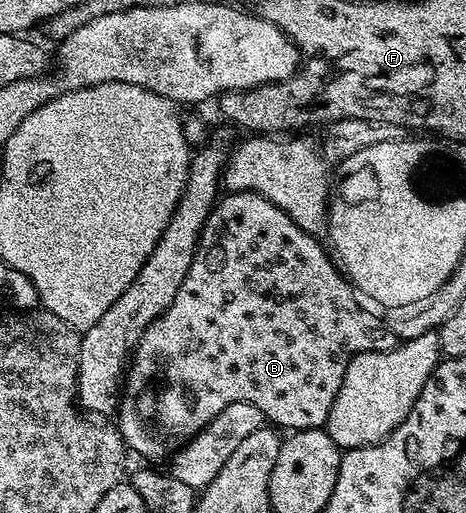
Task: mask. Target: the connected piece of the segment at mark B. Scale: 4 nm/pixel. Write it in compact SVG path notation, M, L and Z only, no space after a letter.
M236 190L225 196L215 201L214 209L211 210L206 221L206 227L198 236L194 259L188 268L188 276L184 276L184 284L180 284L180 292L176 292L172 304L168 304L166 311L139 336L132 357L125 367L124 385L120 390L120 405L116 410L116 425L131 455L139 454L142 458L163 457L162 459L165 459L174 453L175 444L181 444L186 439L196 436L211 420L220 416L220 412L224 412L228 404L256 404L256 408L260 408L262 417L267 423L278 428L287 426L287 431L290 432L325 427L328 412L332 408L332 400L340 388L350 359L355 354L363 354L369 350L390 350L396 345L396 338L393 338L384 327L374 326L378 322L376 315L369 314L366 310L358 310L359 299L356 297L354 287L343 277L339 267L332 261L327 247L325 245L322 247L315 235L301 230L284 211L276 208L276 204L272 204L272 200L264 196L253 194L250 190Z

